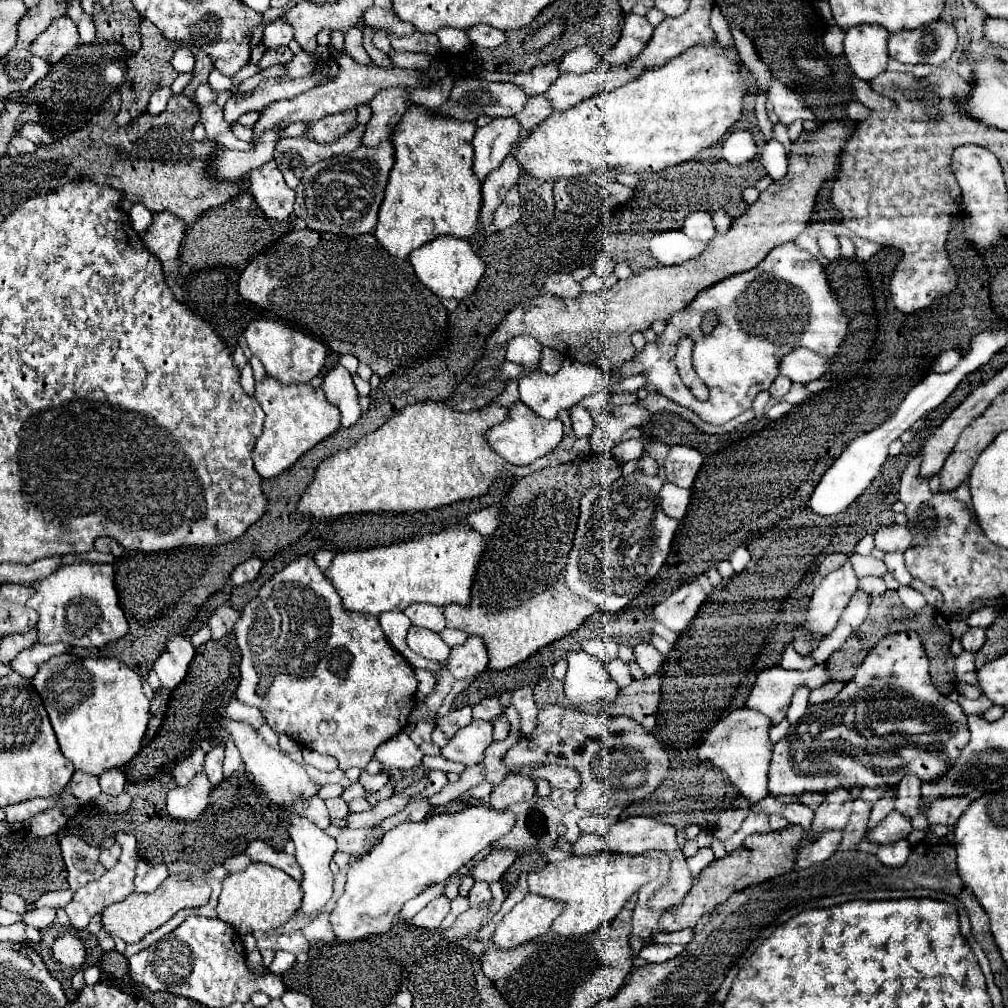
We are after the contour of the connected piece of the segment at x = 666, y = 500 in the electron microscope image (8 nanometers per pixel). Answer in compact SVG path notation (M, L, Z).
M665 483L659 495L661 495L661 507L663 507L663 511L669 517L681 521L685 517L687 505L689 505L689 489L681 489L677 485Z

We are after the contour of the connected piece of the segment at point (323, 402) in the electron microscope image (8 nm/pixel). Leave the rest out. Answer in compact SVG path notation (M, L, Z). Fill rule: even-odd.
M267 377L255 385L255 399L265 413L265 427L253 449L255 469L261 477L271 479L289 469L303 453L313 449L317 443L333 435L341 427L341 415L335 405L331 405L323 389L313 389L307 383L283 387L275 379Z

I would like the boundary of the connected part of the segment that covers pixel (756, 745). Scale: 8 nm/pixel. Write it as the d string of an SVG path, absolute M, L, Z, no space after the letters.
M747 707L735 709L729 717L719 721L705 743L699 747L699 759L713 761L715 767L723 769L731 783L739 789L739 793L749 801L749 805L759 803L763 797L769 795L767 789L767 769L771 759L771 747L769 747L769 719L765 715L751 711Z

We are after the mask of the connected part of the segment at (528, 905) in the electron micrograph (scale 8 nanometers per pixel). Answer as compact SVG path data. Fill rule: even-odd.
M528 893L499 921L492 936L493 942L499 949L507 951L545 935L564 906L560 901Z

